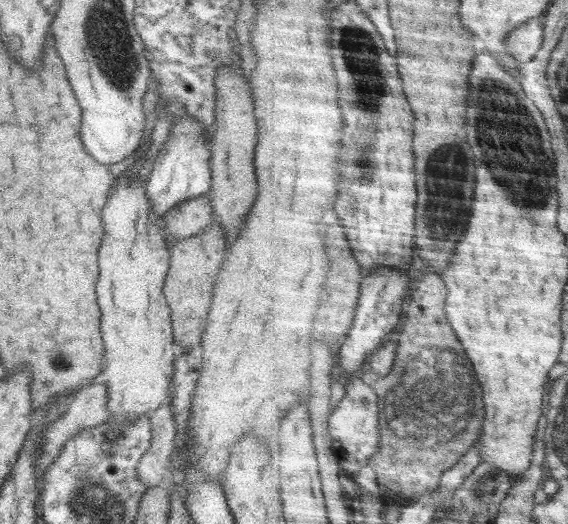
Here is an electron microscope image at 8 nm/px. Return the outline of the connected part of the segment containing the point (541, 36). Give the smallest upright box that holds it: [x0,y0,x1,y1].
[508,19,545,63]

